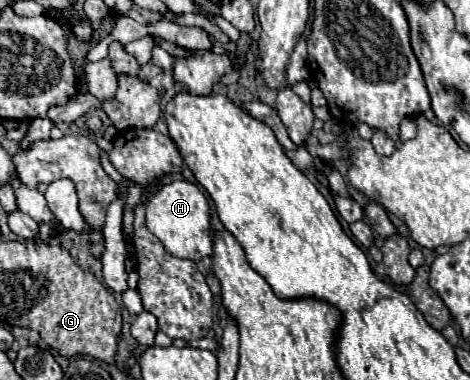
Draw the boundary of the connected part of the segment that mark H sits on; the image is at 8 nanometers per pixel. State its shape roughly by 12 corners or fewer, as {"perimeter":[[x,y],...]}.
{"perimeter":[[187,180],[163,184],[147,228],[177,258],[213,254],[211,208]]}

